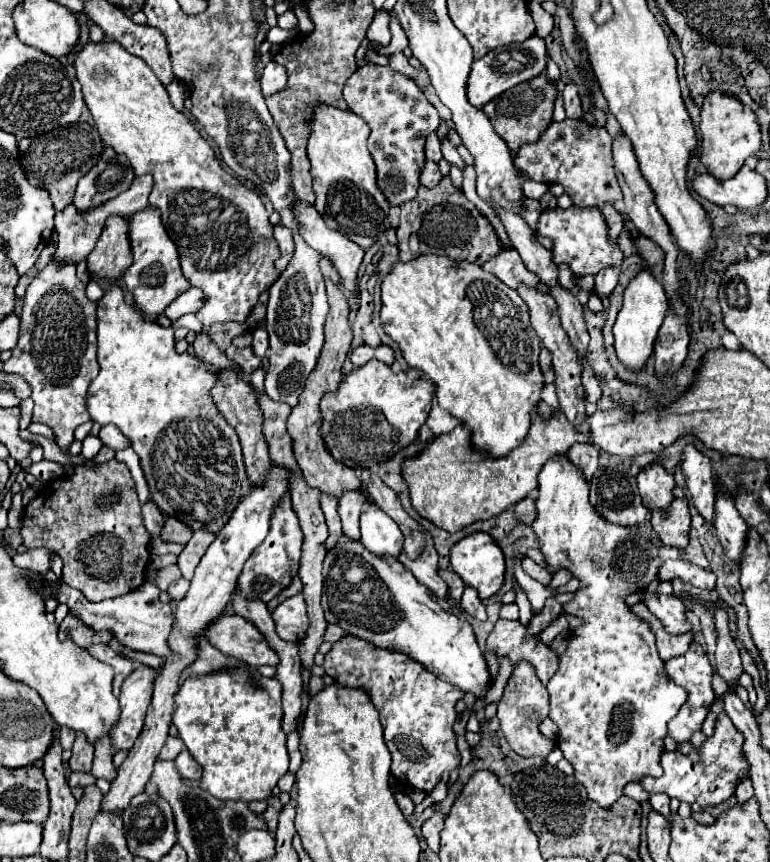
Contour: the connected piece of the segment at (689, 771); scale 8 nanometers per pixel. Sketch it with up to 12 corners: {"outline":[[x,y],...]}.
{"outline":[[728,714],[698,748],[700,762],[662,752],[646,792],[718,806],[748,776],[744,736]]}

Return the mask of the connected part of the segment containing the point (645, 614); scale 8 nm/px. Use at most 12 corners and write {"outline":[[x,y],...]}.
{"outline":[[644,604],[632,610],[656,634],[662,660],[684,654],[694,640],[690,632],[672,636]]}

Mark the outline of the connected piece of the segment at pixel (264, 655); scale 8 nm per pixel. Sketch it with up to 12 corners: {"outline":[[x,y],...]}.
{"outline":[[220,616],[206,638],[248,666],[276,666],[276,652],[240,616]]}

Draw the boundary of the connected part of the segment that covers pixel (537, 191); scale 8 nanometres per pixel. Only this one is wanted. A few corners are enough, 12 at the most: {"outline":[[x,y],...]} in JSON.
{"outline":[[522,180],[522,190],[526,198],[538,200],[548,192],[546,184]]}

